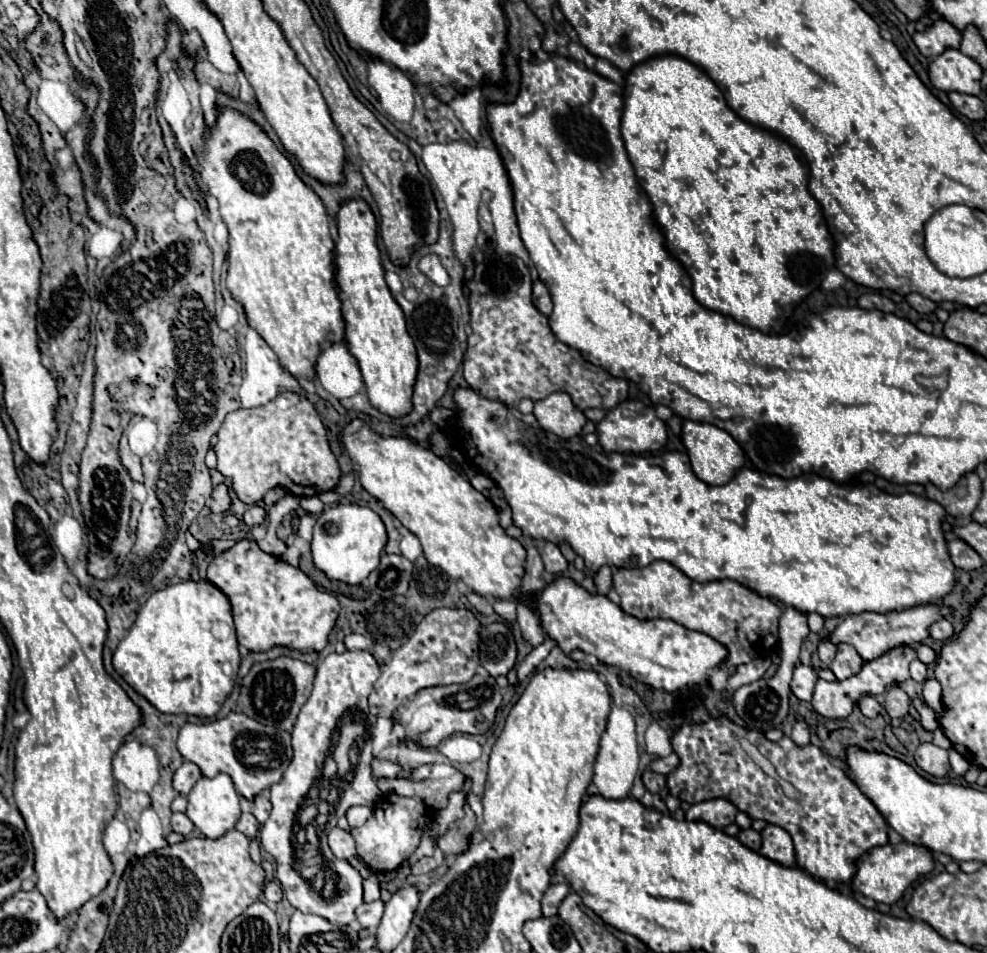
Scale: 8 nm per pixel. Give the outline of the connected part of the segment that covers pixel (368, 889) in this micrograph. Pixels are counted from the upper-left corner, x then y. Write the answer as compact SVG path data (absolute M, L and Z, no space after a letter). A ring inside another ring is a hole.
M371 875L369 879L363 881L363 889L365 889L365 897L363 897L363 899L365 899L367 903L379 899L379 891L381 891L381 887L379 887L379 881L377 881L375 875Z

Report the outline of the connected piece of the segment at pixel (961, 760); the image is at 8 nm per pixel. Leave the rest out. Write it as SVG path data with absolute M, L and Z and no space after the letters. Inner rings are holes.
M949 749L949 763L951 763L951 769L953 769L953 773L957 773L957 775L965 775L967 771L969 771L969 763L965 761L965 757L961 757L955 749Z

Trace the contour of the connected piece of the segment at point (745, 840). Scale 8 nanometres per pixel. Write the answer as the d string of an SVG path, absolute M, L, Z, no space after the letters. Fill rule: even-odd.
M741 829L739 835L737 835L737 839L739 839L745 847L749 847L749 849L753 849L753 851L759 851L759 849L761 849L761 835L759 835L757 831L753 831L753 829Z

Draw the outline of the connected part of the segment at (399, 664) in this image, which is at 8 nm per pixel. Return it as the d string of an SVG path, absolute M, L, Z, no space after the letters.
M435 609L429 615L425 615L425 619L415 629L411 639L405 645L401 645L395 651L391 663L385 665L381 677L377 679L369 695L369 709L377 716L377 723L373 729L375 753L383 751L393 741L405 737L405 729L401 729L401 725L393 725L392 719L401 703L409 701L409 697L415 697L417 691L425 687L465 683L475 675L475 669L479 665L477 649L479 649L479 621L471 611Z

